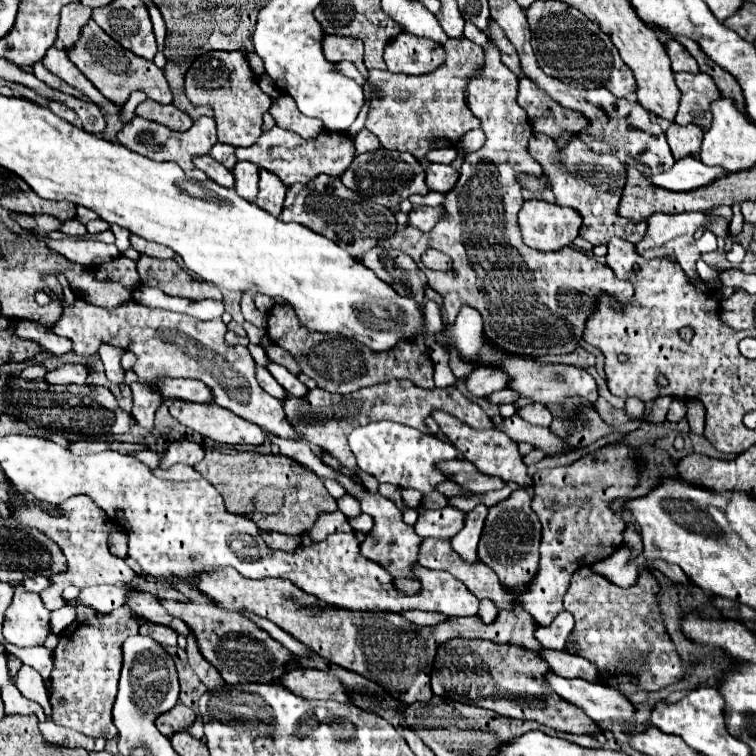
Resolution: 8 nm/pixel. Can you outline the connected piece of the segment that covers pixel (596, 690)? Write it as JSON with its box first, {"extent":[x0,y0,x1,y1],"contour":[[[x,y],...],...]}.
{"extent":[548,673,636,721],"contour":[[[548,673],[548,683],[558,697],[564,697],[564,701],[572,701],[572,705],[580,707],[592,721],[612,717],[628,719],[636,713],[620,691],[606,685],[596,685],[584,679],[564,679],[556,677],[554,673]]]}

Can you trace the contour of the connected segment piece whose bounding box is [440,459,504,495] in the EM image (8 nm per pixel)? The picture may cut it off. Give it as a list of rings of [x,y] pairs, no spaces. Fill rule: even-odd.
[[[464,459],[442,461],[440,463],[440,471],[448,473],[448,477],[452,477],[454,483],[458,483],[464,491],[474,493],[474,495],[504,487],[504,481],[500,481],[498,477],[490,477],[490,475],[478,473],[476,467],[470,461],[464,461]]]

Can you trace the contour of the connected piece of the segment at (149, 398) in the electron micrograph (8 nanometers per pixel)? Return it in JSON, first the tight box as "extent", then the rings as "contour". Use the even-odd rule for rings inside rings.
{"extent":[130,383,162,431],"contour":[[[134,383],[130,389],[132,389],[132,395],[134,395],[134,405],[132,405],[132,411],[130,411],[132,417],[136,419],[138,425],[152,431],[152,427],[154,427],[154,411],[162,403],[162,397],[148,383]]]}

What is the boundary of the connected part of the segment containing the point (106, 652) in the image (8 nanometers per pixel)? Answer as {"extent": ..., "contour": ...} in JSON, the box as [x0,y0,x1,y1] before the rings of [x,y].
{"extent":[50,605,138,739],"contour":[[[84,605],[76,607],[76,621],[60,633],[54,655],[54,671],[50,675],[52,721],[62,727],[76,729],[88,737],[114,739],[118,735],[112,725],[112,705],[118,693],[118,677],[122,667],[122,643],[138,633],[138,619],[126,605],[112,613],[98,613]]]}

